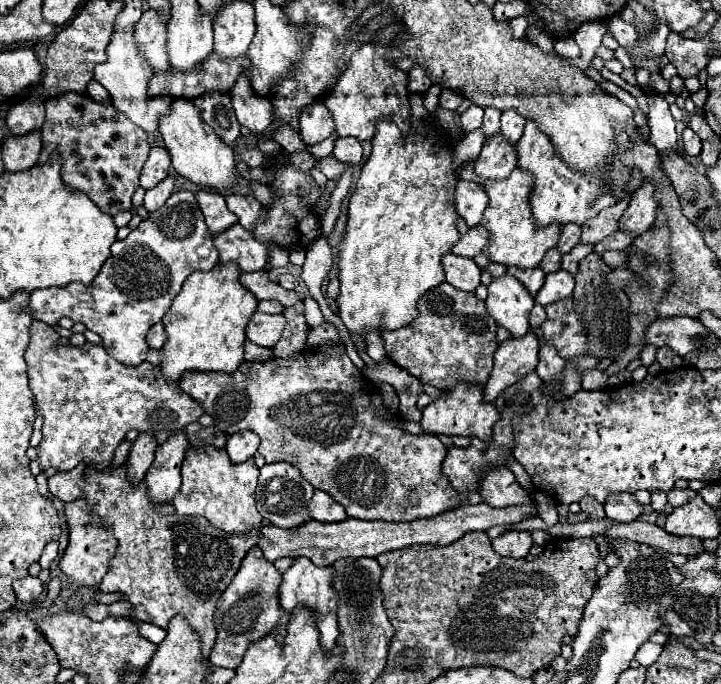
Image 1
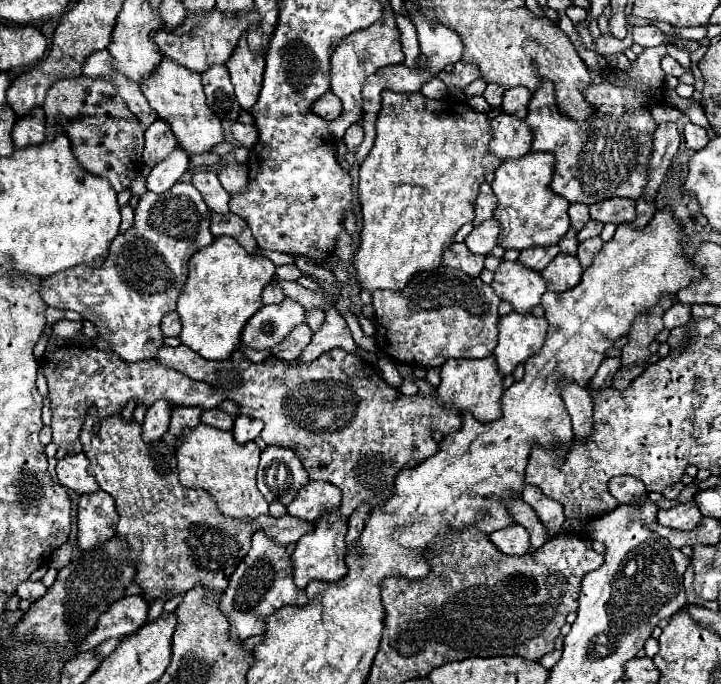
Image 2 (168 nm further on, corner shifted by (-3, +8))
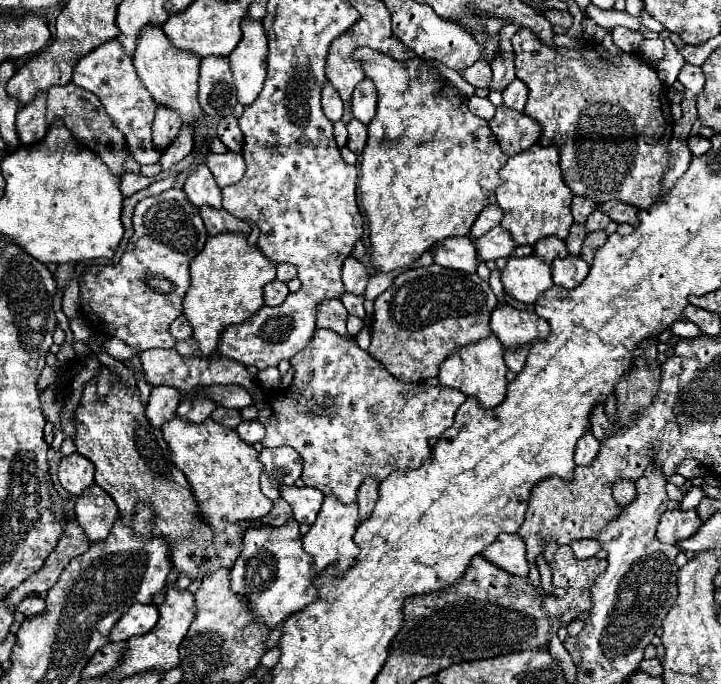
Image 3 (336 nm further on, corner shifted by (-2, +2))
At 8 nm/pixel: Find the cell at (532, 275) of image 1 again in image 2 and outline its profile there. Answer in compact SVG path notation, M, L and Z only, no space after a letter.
M550 245L550 247L530 247L530 249L524 249L520 253L520 259L526 267L534 269L534 271L542 271L556 255L560 253L560 247L558 245Z

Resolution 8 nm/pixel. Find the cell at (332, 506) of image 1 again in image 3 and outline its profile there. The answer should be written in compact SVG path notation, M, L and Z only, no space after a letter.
M283 487L281 497L291 505L297 523L313 525L323 503L323 493L311 487Z

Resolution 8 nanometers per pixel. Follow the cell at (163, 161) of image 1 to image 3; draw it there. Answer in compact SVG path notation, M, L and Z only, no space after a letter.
M157 107L155 121L153 121L153 143L157 151L163 151L169 147L169 143L177 137L181 129L181 119L175 111L167 107Z

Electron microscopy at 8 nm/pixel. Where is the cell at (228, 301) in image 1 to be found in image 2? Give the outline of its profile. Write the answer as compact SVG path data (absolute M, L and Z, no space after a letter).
M216 237L190 259L188 281L178 297L182 319L180 341L204 359L226 359L240 343L246 321L262 307L262 289L274 279L274 263L264 255L248 253L232 237Z

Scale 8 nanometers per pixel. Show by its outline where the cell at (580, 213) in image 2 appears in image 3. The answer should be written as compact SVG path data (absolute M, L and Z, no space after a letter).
M573 197L573 203L571 203L571 213L573 213L573 219L575 223L585 223L587 217L597 209L597 205L591 201L591 199L581 199L581 197Z

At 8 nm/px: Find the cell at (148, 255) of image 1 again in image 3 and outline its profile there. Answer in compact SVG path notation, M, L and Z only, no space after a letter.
M169 189L161 195L145 197L135 205L133 213L133 237L127 243L125 253L117 263L107 265L93 265L87 269L87 273L81 277L79 287L79 309L89 319L91 329L99 335L117 337L125 341L127 345L137 349L137 355L129 361L133 371L141 371L139 353L145 349L161 347L171 349L175 345L175 339L169 335L169 325L183 313L183 295L189 289L189 263L199 251L203 249L207 241L207 231L203 225L203 219L199 215L199 209L189 203L183 189Z

